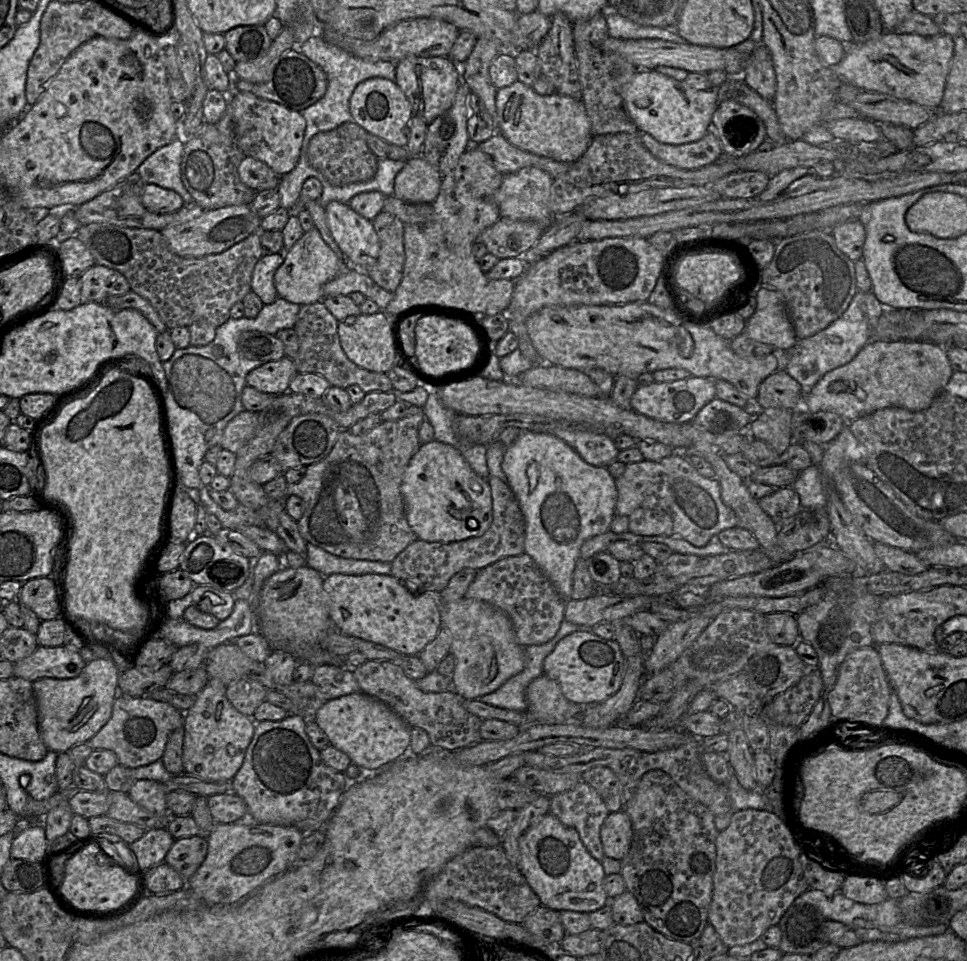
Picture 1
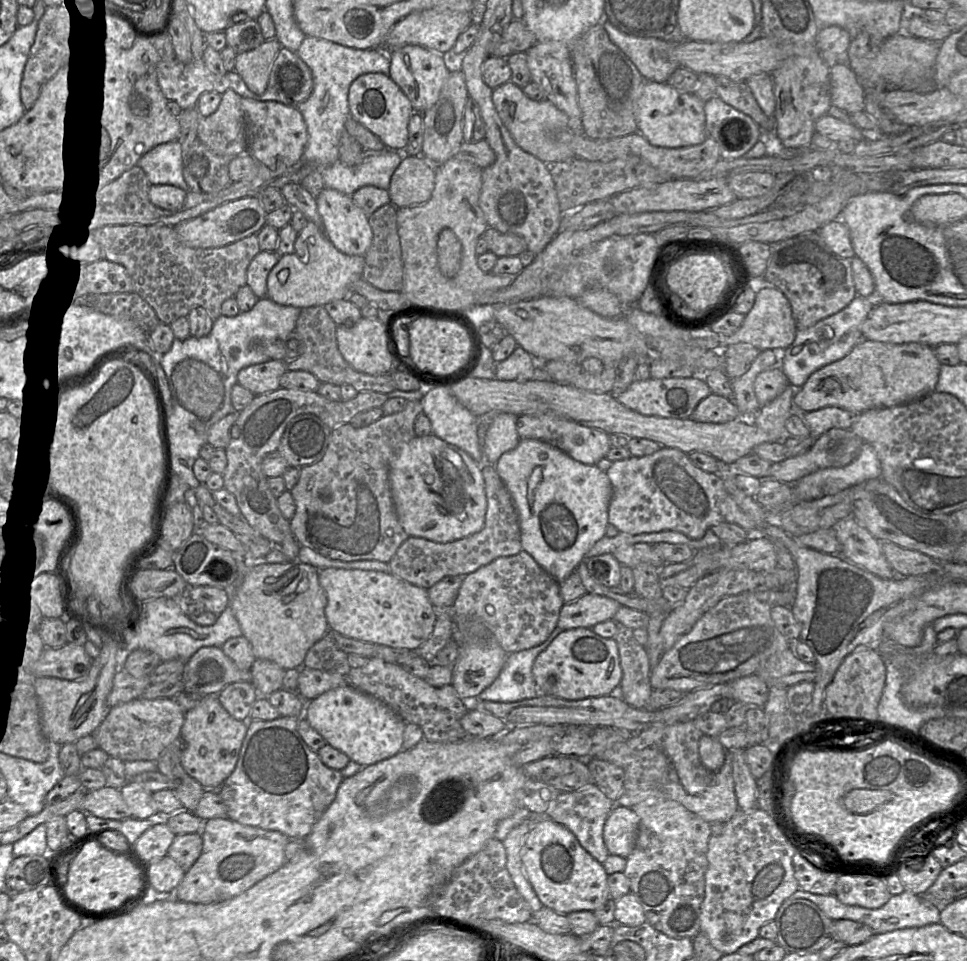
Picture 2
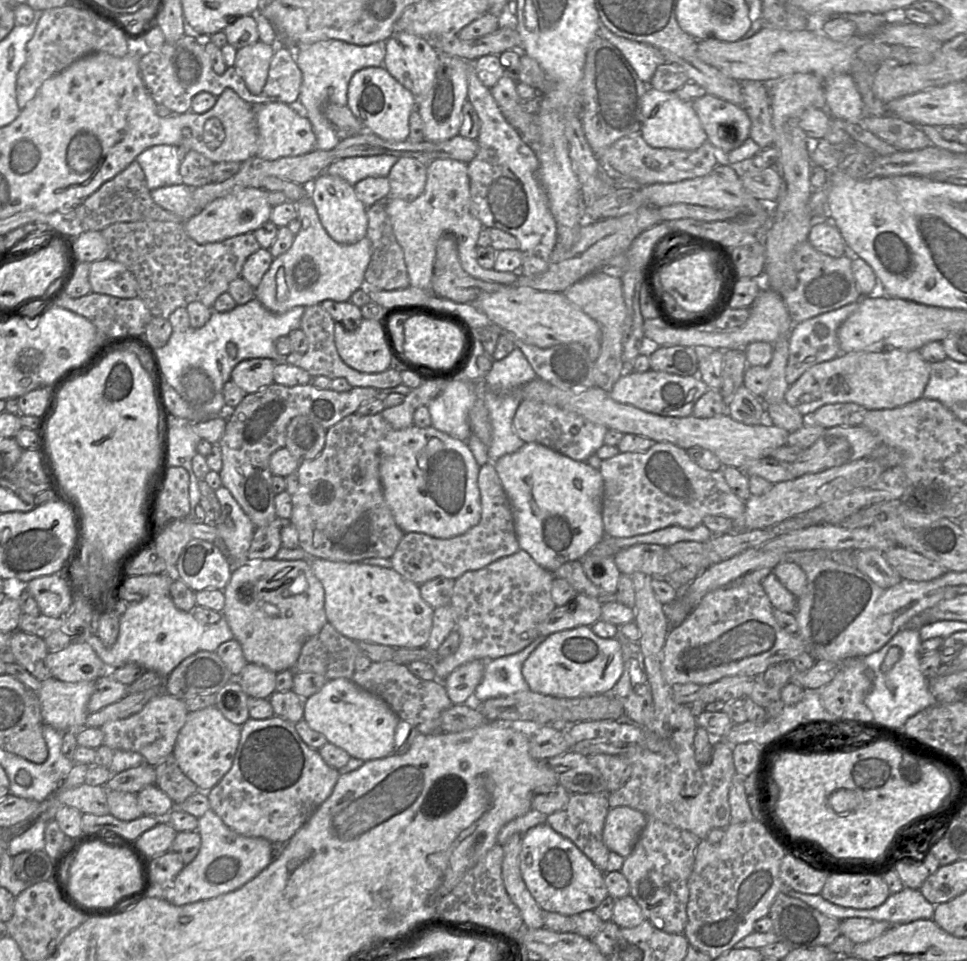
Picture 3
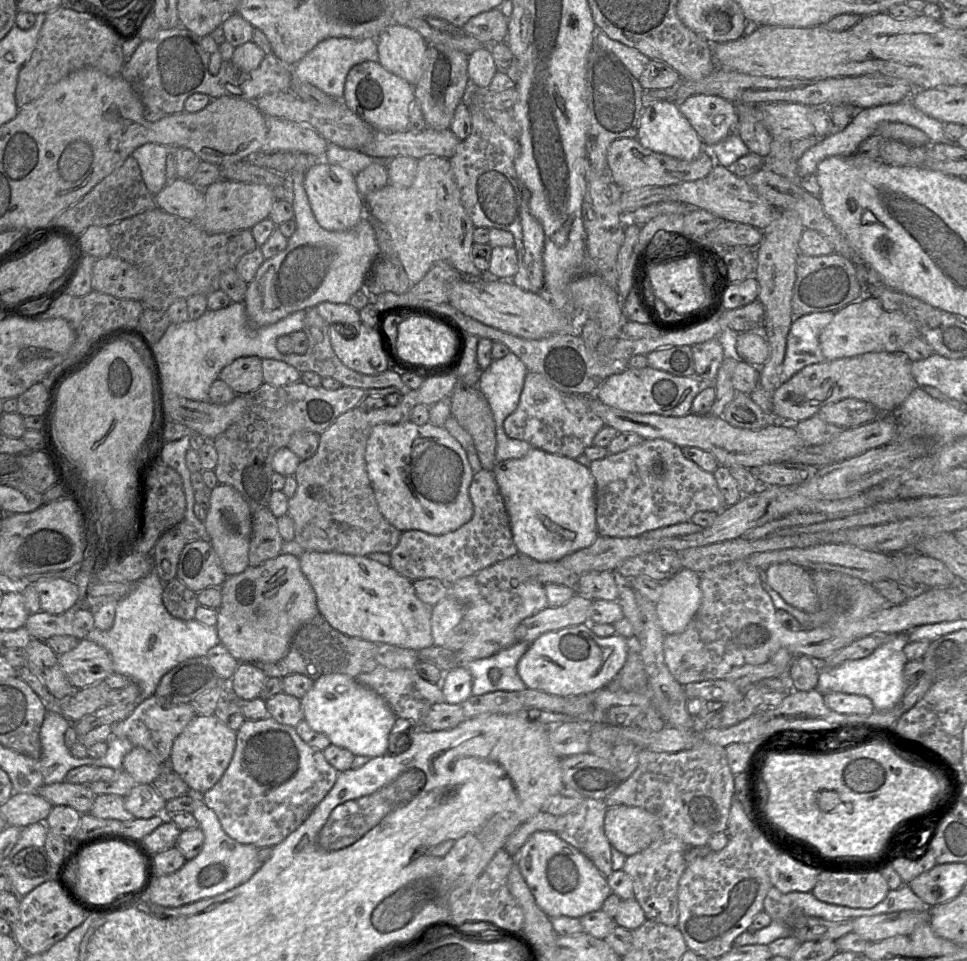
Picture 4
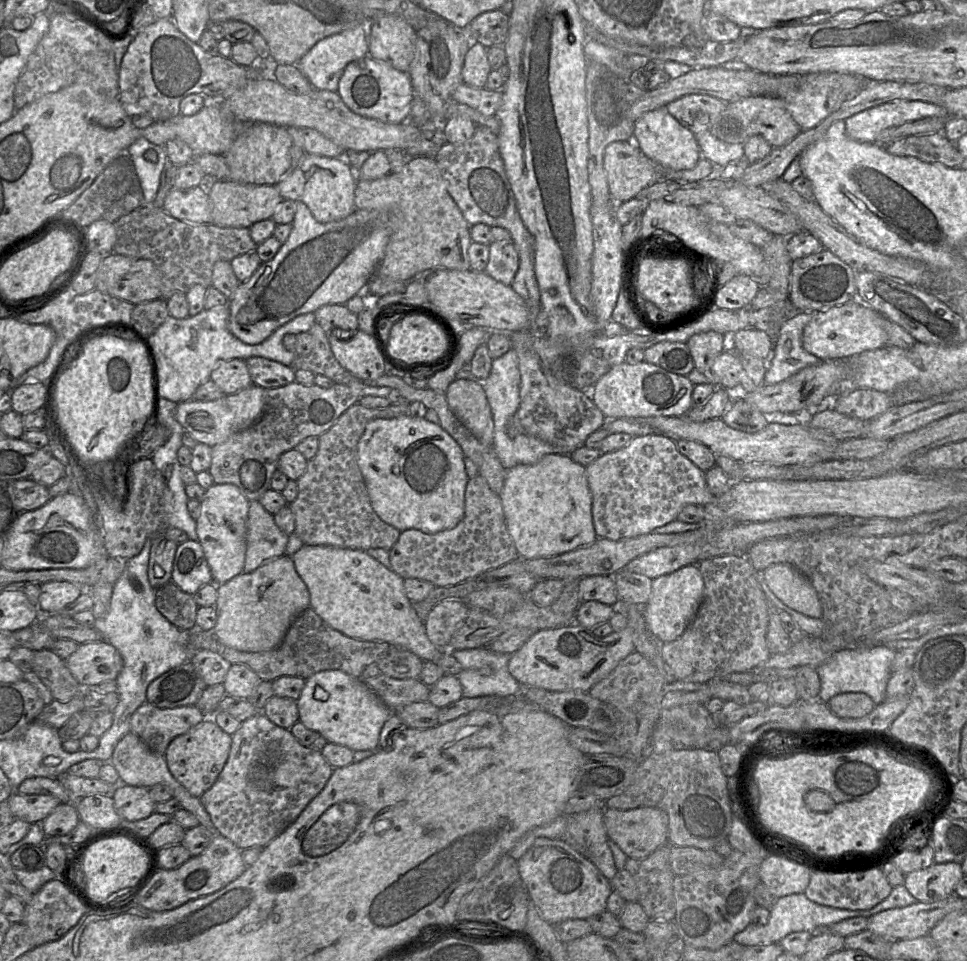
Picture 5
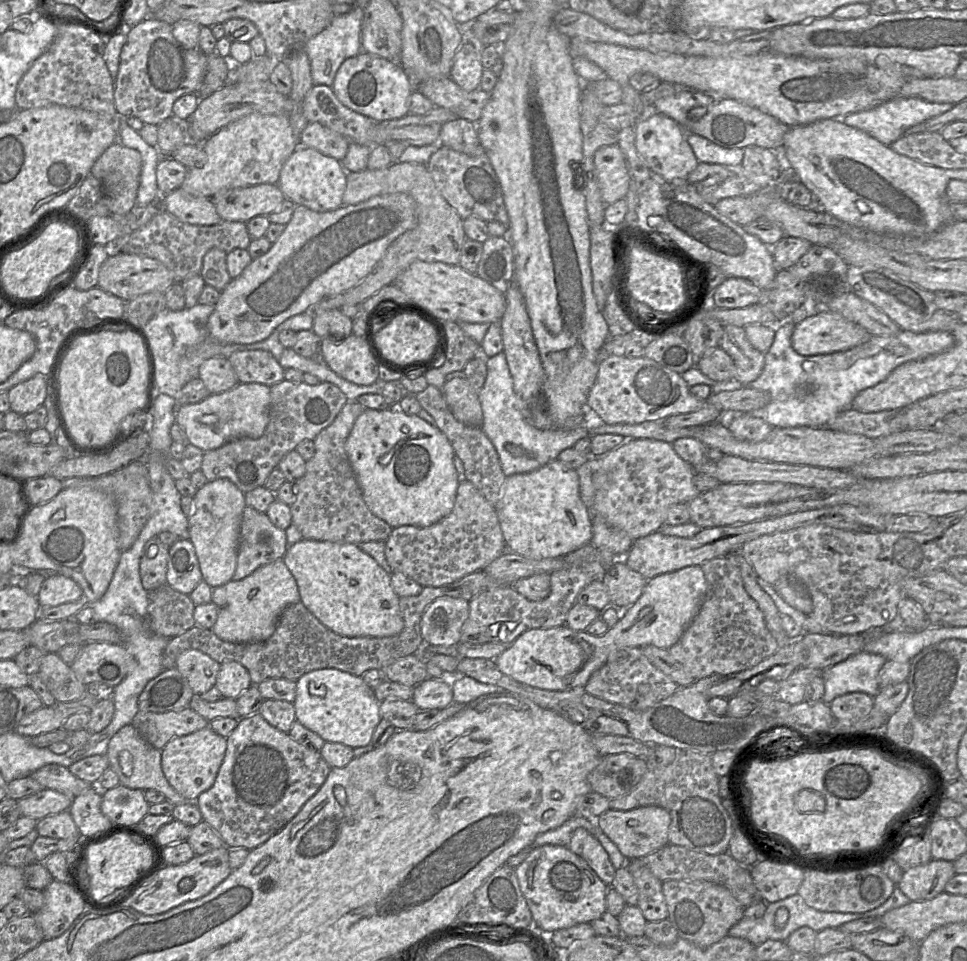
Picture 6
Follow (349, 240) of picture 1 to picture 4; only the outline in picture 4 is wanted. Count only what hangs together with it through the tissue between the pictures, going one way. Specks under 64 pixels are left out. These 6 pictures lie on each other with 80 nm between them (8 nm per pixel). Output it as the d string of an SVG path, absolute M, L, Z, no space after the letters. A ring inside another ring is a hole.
M319 161L304 174L304 188L317 223L328 231L345 231L357 225L365 216L365 204L356 185L356 176L347 169Z

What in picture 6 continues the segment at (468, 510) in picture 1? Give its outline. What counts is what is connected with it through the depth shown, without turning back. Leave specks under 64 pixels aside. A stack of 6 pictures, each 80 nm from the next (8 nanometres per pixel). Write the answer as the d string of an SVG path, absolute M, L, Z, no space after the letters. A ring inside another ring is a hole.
M398 408L365 409L353 425L345 450L367 507L392 528L403 525L428 527L452 511L460 484L453 462L455 451L448 438L436 426L418 415L406 414Z

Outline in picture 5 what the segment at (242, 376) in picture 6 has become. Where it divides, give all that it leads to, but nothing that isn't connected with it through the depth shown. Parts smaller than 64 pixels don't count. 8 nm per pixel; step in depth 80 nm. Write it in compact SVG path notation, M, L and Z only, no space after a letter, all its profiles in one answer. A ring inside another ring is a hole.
M253 356L245 360L254 385L277 388L295 381L295 369L277 361Z

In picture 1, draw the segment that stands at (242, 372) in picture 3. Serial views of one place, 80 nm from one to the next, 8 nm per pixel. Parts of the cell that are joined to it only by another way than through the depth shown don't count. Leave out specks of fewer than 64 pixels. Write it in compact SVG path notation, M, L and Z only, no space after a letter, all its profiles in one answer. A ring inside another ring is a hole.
M284 356L253 369L248 373L246 382L258 391L280 395L289 391L289 384L297 373L294 361Z

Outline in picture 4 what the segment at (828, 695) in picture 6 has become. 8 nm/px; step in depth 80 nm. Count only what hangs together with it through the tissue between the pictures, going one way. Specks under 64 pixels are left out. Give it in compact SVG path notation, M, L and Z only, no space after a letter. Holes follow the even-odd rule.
M908 632L899 633L864 658L846 661L836 667L824 667L818 663L819 677L816 689L823 696L832 692L866 696L872 701L876 711L888 711L901 701L908 688L903 676L904 667L908 662L903 649L908 643Z

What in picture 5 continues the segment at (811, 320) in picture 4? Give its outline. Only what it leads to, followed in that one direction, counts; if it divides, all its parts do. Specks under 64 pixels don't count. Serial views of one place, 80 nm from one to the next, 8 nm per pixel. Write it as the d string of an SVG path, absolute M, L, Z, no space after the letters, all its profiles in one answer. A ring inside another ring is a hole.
M800 311L783 322L776 331L772 353L766 364L764 384L780 383L802 368L815 366L824 361L807 352L802 346L804 327L817 311Z

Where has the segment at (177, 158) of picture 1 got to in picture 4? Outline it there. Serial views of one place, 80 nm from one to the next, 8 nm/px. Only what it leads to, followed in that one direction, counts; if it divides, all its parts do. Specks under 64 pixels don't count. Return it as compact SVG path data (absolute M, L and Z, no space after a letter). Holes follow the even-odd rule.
M147 143L131 154L138 162L145 185L153 196L168 184L166 161L170 149L160 144Z

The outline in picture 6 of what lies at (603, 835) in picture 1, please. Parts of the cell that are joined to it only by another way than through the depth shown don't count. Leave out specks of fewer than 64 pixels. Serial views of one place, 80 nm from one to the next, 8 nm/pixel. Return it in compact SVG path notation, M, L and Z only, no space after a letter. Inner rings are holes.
M643 806L627 811L609 809L596 818L598 828L628 861L643 858L668 845L670 823L669 812L659 806Z

